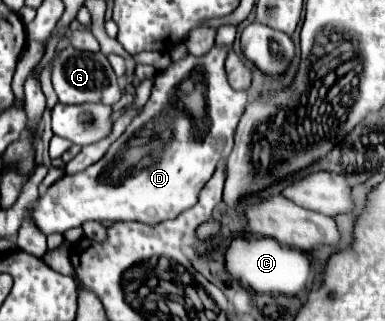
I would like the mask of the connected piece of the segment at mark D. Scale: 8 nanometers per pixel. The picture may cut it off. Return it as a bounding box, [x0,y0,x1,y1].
[26,48,248,234]

